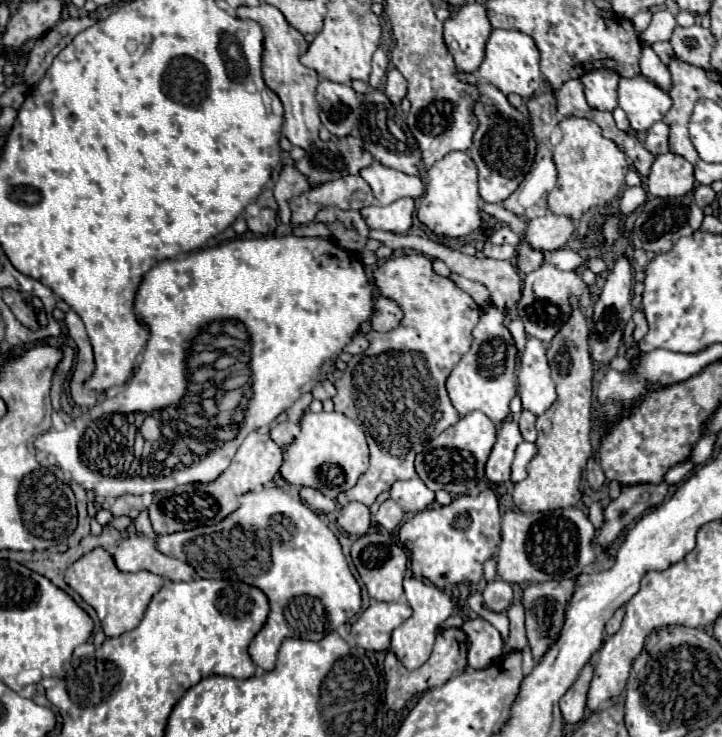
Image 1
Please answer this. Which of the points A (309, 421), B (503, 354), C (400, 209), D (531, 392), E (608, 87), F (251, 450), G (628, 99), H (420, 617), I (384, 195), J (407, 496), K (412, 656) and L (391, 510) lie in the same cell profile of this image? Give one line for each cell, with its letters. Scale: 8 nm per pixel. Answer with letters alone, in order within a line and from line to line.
A
B
C
D
E
F
G
H K
I
J
L

